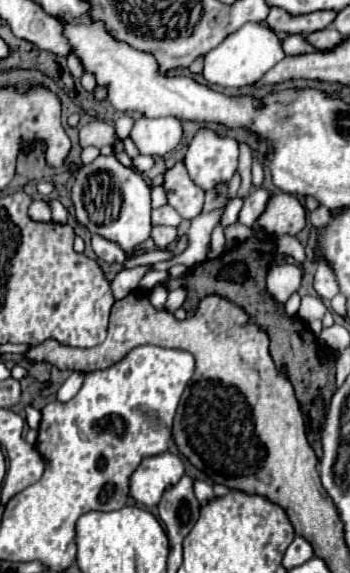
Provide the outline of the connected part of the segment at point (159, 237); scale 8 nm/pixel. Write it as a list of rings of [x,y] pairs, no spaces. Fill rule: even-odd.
[[[153,226],[153,232],[151,232],[157,248],[165,250],[165,248],[171,248],[171,244],[177,242],[177,228],[171,228],[171,226]]]

